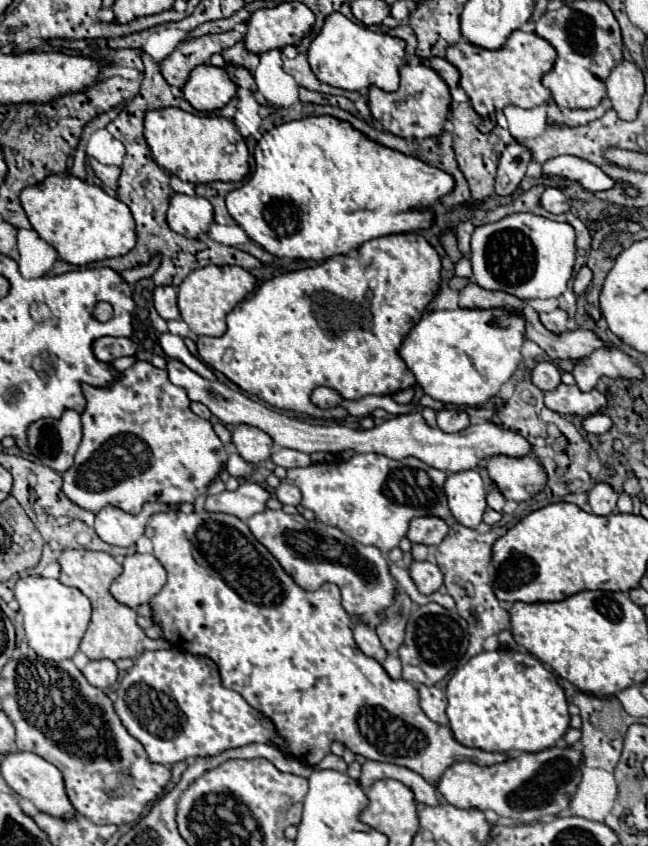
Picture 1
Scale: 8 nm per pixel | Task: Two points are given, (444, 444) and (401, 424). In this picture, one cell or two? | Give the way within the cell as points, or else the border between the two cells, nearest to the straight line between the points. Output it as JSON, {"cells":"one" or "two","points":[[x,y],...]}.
{"cells":"one","points":[[419,452]]}

